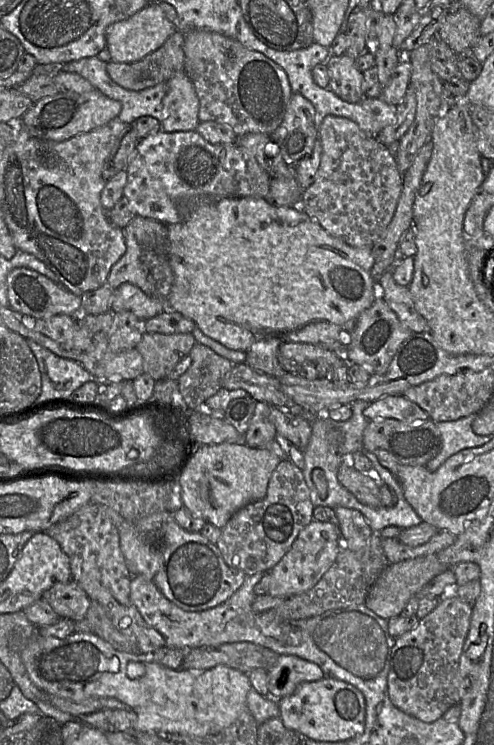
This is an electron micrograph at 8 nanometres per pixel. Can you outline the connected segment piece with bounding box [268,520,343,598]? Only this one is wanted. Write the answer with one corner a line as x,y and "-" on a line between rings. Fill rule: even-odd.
311,521
299,533
283,558
269,571
271,582
268,594
290,598
310,590
334,563
342,547
343,543
337,525

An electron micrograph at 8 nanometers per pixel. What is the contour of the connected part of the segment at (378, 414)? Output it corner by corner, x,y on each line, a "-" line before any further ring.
385,396
368,404
363,415
369,420
396,419
406,424
430,420
429,415
404,396

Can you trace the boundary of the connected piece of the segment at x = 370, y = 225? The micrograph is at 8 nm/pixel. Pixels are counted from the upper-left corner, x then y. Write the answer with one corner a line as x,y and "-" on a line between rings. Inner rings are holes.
327,115
318,129
322,155
314,182
304,190
300,208
330,235
352,247
372,247
395,213
402,190
395,156
352,120

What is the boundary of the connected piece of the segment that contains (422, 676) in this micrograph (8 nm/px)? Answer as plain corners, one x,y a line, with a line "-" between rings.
448,593
412,630
395,639
390,653
387,689
396,708
431,723
441,718
451,706
459,704
458,666
471,614
471,604

